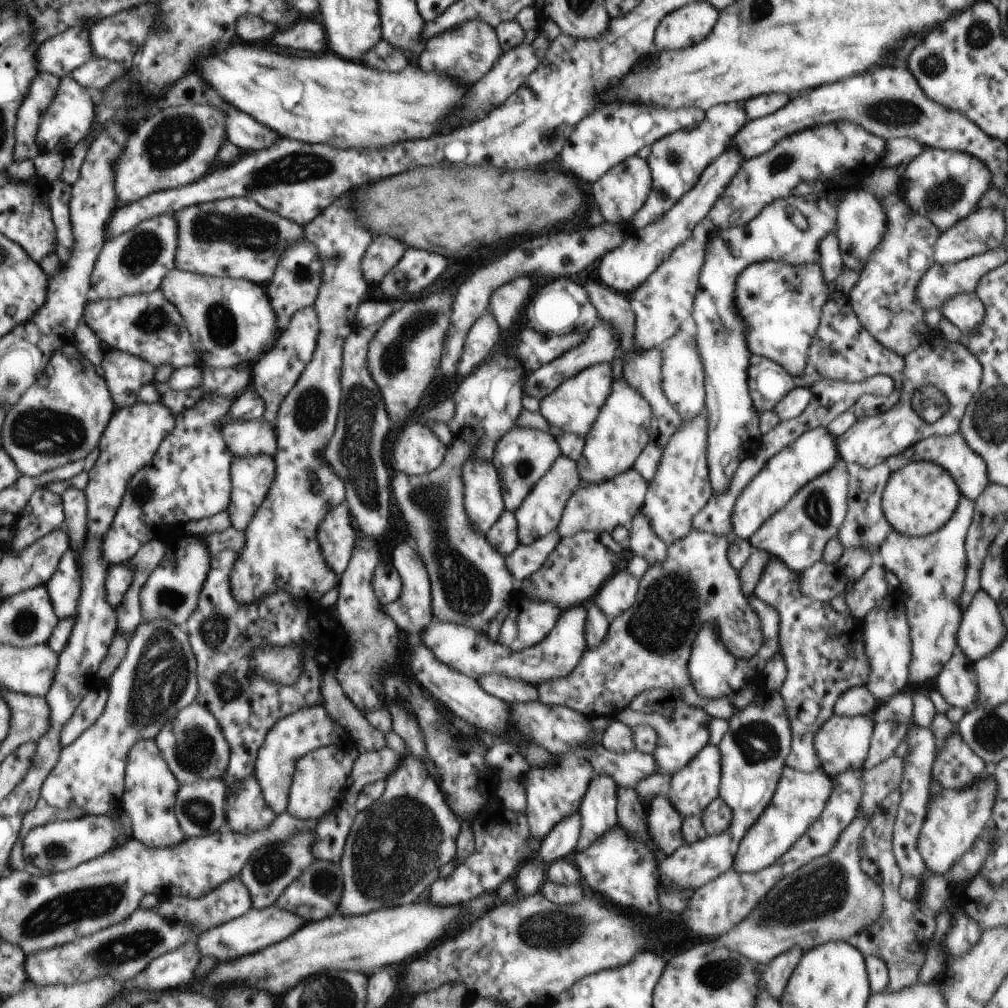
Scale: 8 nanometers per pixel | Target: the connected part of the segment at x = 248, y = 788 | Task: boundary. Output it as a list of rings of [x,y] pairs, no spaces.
[[[250,775],[238,789],[228,789],[228,825],[234,832],[256,832],[266,828],[275,818],[255,776]]]

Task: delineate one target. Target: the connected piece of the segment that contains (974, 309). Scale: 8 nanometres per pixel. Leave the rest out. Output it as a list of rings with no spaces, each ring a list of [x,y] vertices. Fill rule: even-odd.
[[[975,291],[962,293],[953,296],[949,301],[946,301],[941,308],[942,314],[960,329],[961,338],[966,331],[977,327],[985,315],[985,308],[981,298]]]

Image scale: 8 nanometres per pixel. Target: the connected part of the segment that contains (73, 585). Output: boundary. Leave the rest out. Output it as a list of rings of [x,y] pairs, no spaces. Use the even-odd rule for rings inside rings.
[[[72,550],[61,559],[57,572],[45,585],[48,589],[54,612],[59,619],[68,619],[77,614],[80,607],[81,588],[84,586],[80,566]]]

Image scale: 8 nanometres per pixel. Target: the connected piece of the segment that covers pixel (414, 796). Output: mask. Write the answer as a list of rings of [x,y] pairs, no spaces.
[[[405,706],[390,707],[393,730],[402,736],[408,744],[410,756],[401,755],[402,766],[395,769],[385,782],[385,791],[374,804],[355,816],[352,828],[340,859],[343,876],[343,893],[340,910],[344,914],[365,915],[372,911],[400,905],[409,905],[419,900],[420,894],[439,878],[440,869],[452,861],[456,854],[456,838],[461,831],[461,820],[452,816],[452,810],[446,806],[444,795],[440,792],[434,778],[426,772],[422,764],[422,756],[426,754],[426,744],[422,740],[422,730],[414,720],[412,712]]]

